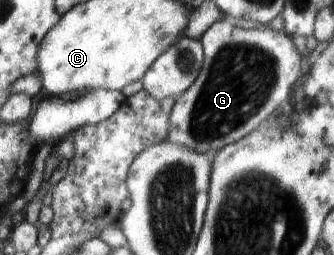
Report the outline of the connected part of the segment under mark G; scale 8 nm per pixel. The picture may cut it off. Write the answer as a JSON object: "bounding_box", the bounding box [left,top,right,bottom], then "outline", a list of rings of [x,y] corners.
{"bounding_box":[167,16,302,161],"outline":[[[228,16],[212,24],[201,36],[201,40],[205,54],[203,68],[192,88],[175,99],[167,140],[206,155],[210,161],[224,147],[250,135],[264,119],[276,112],[280,104],[290,102],[290,92],[298,78],[302,78],[302,58],[292,40],[282,30],[276,31],[269,25],[254,28],[242,26]]]}

